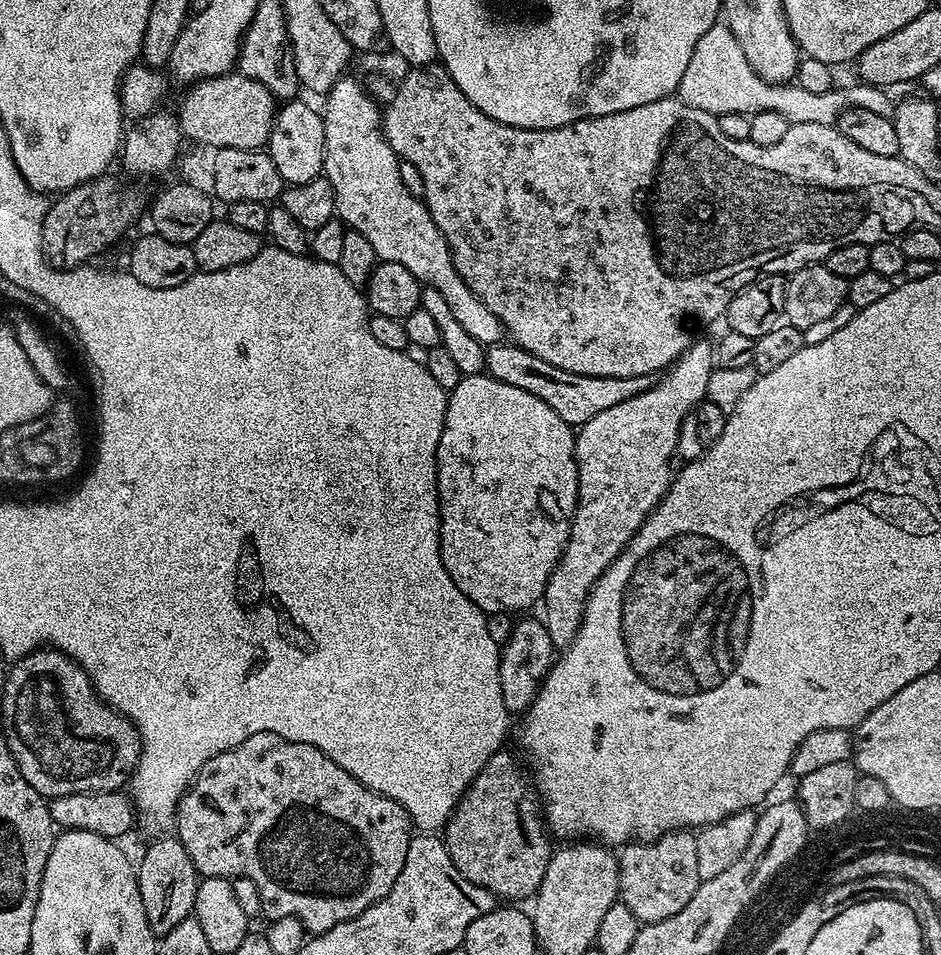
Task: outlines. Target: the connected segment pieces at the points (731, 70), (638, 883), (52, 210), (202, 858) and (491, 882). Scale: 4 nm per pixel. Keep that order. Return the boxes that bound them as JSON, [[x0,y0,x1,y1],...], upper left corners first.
[[675,22,897,125],[618,830,700,925],[42,174,139,268],[175,732,414,934],[442,750,554,902]]

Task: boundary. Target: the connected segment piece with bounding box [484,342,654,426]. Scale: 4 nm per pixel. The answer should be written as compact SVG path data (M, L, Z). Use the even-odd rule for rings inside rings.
M511 342L487 345L484 366L487 375L498 382L506 382L506 386L518 386L518 390L534 394L534 398L546 402L546 406L550 406L550 410L554 410L562 422L573 426L590 422L594 414L602 414L602 410L611 410L618 406L618 402L626 402L626 398L642 394L654 383L650 376L598 378L590 374L570 374L570 370L558 370L558 366L550 366L550 362L538 358L538 354L530 354L530 350L522 350Z

